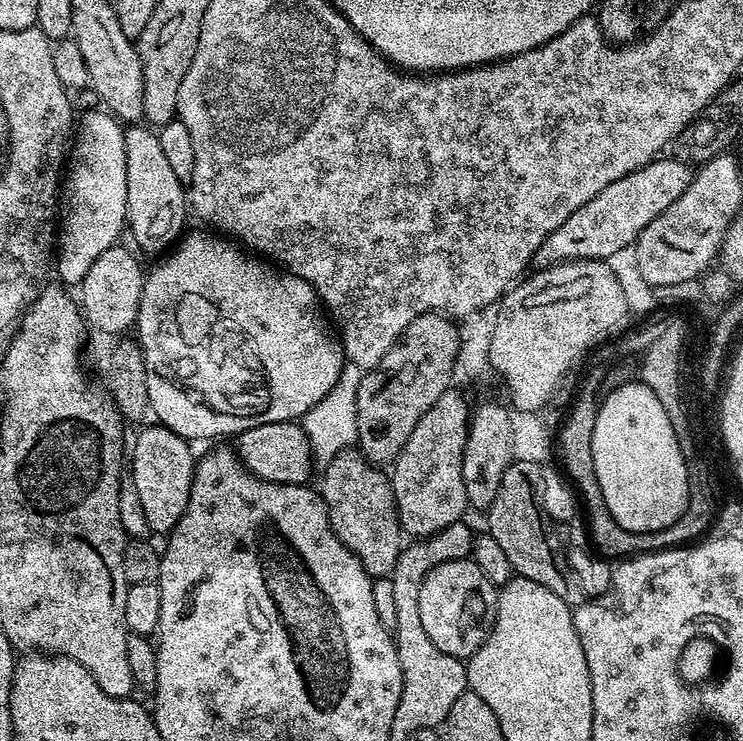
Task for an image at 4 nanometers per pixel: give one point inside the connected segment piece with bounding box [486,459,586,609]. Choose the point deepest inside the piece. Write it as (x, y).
(508, 515)

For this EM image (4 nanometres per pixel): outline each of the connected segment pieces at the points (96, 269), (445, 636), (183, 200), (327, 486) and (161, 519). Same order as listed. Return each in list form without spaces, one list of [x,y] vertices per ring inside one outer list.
[[[123,246],[98,254],[94,266],[90,266],[86,278],[78,285],[78,303],[85,321],[100,332],[127,333],[124,331],[135,325],[136,315],[140,312],[145,275],[145,269],[140,269],[139,262]]]
[[[475,559],[447,560],[434,566],[434,570],[426,574],[422,590],[418,590],[418,615],[422,618],[422,627],[430,642],[434,642],[442,654],[467,661],[484,645],[492,632],[497,595],[497,585],[491,584],[486,574],[482,574]]]
[[[142,124],[124,130],[126,144],[126,226],[137,246],[150,254],[165,253],[185,231],[188,194],[163,153],[159,135]]]
[[[359,451],[339,452],[323,465],[324,477],[318,491],[328,507],[330,526],[334,534],[362,562],[369,576],[391,577],[394,562],[402,547],[402,529],[396,513],[392,482],[377,465],[371,464]]]
[[[152,422],[149,428],[144,428],[136,436],[136,441],[130,444],[130,475],[134,482],[134,490],[138,490],[138,498],[142,501],[142,511],[146,514],[146,522],[153,533],[171,533],[182,518],[190,498],[190,486],[196,473],[196,460],[192,456],[193,445],[184,440],[174,430],[164,427],[159,422]]]

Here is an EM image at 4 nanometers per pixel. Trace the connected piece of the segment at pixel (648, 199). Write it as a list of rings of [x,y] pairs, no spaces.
[[[657,158],[651,160],[644,168],[634,170],[618,182],[610,182],[602,194],[594,194],[586,206],[578,206],[558,230],[554,230],[538,246],[531,267],[539,270],[566,260],[602,260],[611,261],[611,256],[619,254],[623,248],[631,249],[636,239],[666,210],[673,202],[678,202],[682,194],[686,194],[686,186],[694,179],[694,172],[689,165],[673,158]]]

